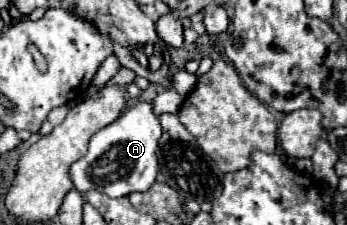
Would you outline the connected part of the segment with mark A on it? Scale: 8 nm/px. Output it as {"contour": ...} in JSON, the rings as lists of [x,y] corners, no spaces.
{"contour":[[[138,102],[136,106],[128,108],[116,122],[112,122],[110,126],[102,128],[96,136],[92,136],[88,154],[70,166],[76,190],[84,194],[96,188],[108,194],[110,198],[150,190],[158,176],[156,148],[162,132],[164,130],[160,126],[160,116],[154,112],[152,102]]]}

